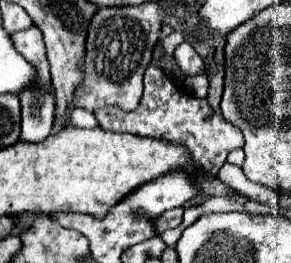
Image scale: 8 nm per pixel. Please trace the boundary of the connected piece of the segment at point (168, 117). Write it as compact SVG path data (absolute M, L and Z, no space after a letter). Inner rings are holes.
M148 66L144 72L144 94L136 110L126 112L116 106L108 106L108 108L96 110L94 116L100 128L108 132L128 132L134 136L162 138L166 142L182 144L188 150L192 164L206 178L214 178L222 168L222 164L226 162L226 156L232 150L238 150L244 146L242 132L234 124L226 122L220 114L216 114L210 108L206 98L196 98L192 92L182 88L164 70L156 66Z

